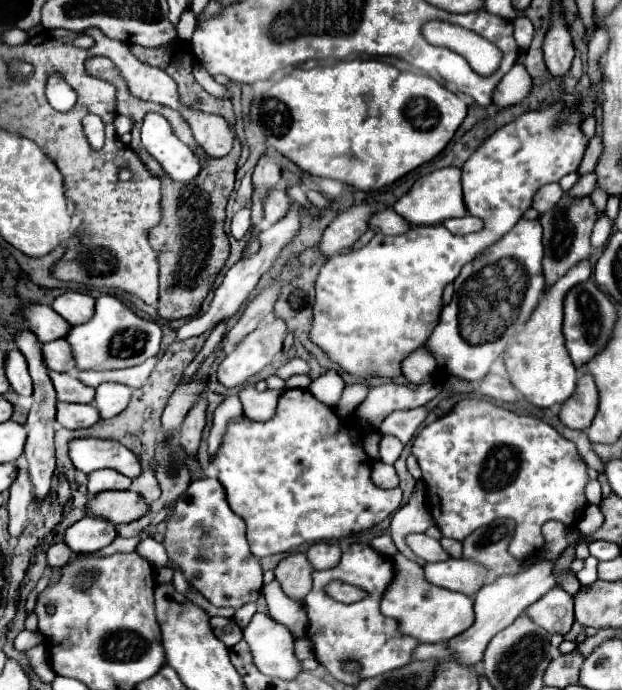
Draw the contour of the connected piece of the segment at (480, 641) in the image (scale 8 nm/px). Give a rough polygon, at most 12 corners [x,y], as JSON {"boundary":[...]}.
{"boundary":[[542,560],[496,578],[474,598],[476,622],[448,646],[482,660],[496,632],[548,590],[580,590],[574,572]]}

